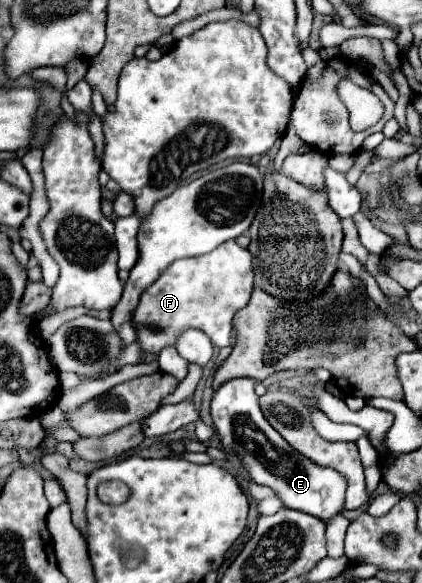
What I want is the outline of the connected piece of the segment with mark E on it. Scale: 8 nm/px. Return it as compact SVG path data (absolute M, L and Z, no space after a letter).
M231 379L217 389L211 401L211 417L215 433L225 451L235 453L247 475L257 485L271 487L285 507L309 513L325 523L343 511L347 481L333 467L319 467L305 455L299 455L291 445L267 423L259 409L259 397L253 391L253 379Z

